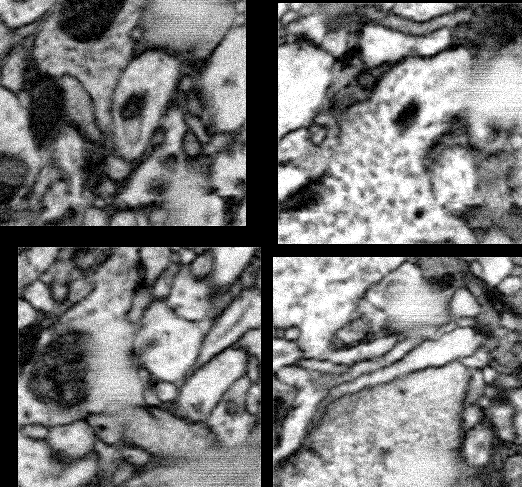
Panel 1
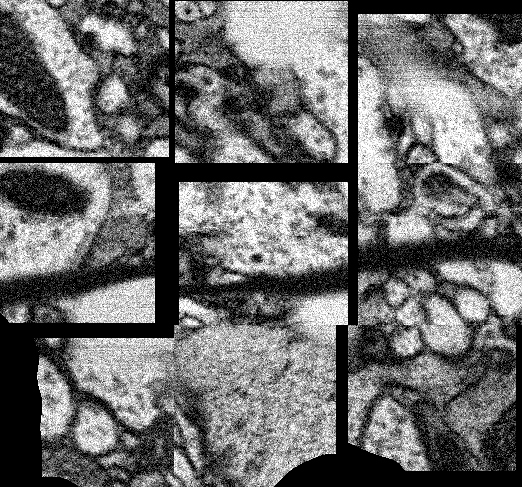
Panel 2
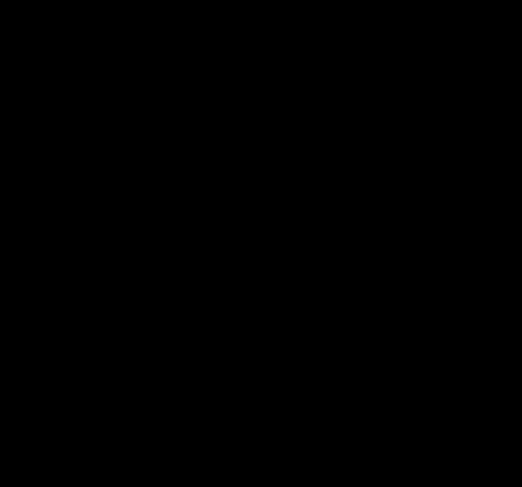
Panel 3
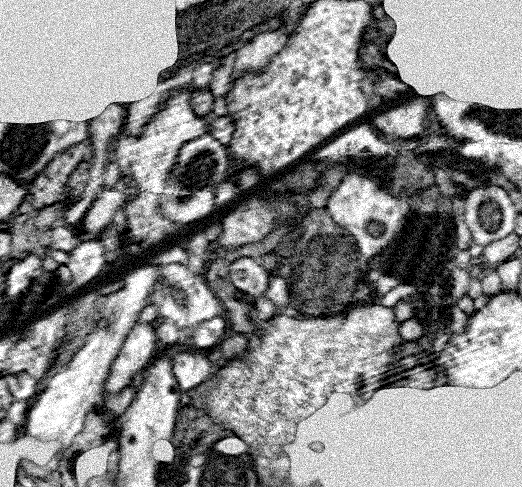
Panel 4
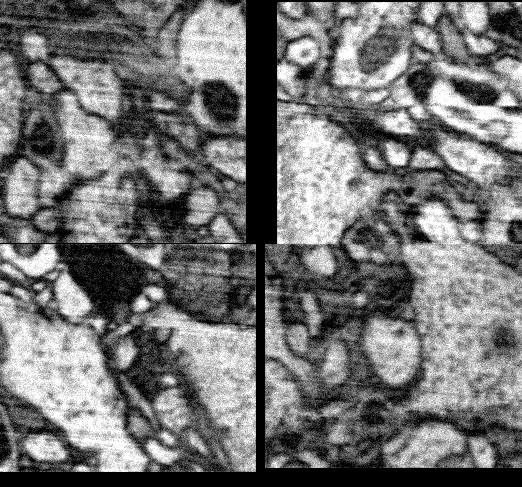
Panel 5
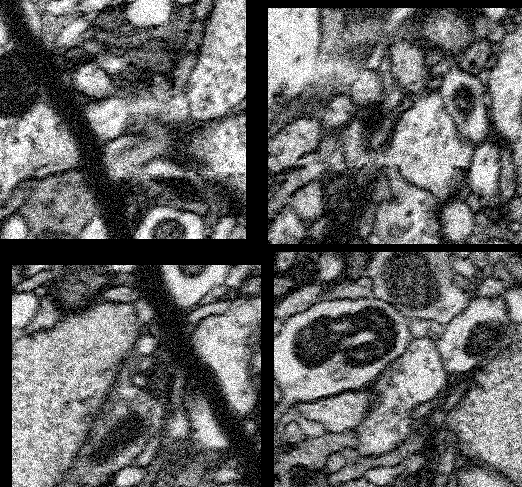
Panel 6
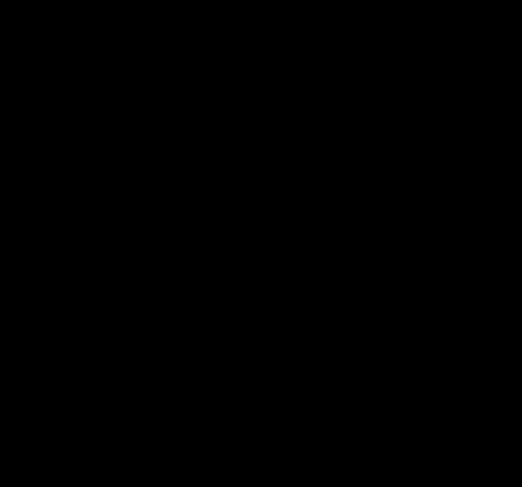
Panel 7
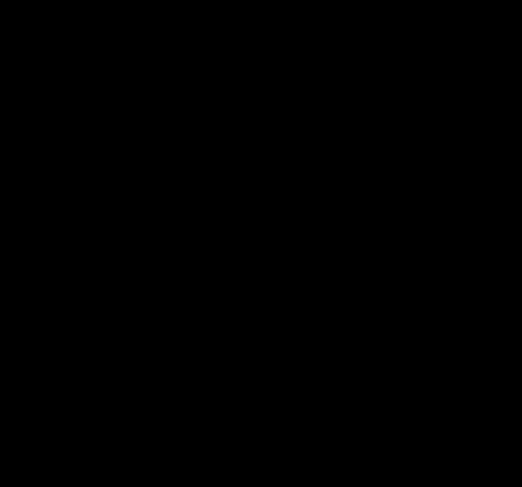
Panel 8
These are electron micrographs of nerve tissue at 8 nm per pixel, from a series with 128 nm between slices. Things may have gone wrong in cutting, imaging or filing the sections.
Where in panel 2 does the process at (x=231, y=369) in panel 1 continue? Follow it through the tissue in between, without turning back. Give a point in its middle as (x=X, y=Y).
(x=444, y=336)

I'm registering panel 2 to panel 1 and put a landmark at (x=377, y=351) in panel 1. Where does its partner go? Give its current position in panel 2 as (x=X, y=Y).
(x=258, y=318)

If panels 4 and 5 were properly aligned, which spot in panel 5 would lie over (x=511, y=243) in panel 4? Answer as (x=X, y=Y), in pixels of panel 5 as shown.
(x=7, y=268)

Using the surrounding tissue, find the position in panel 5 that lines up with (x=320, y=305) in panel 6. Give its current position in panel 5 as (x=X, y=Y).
(x=488, y=61)

